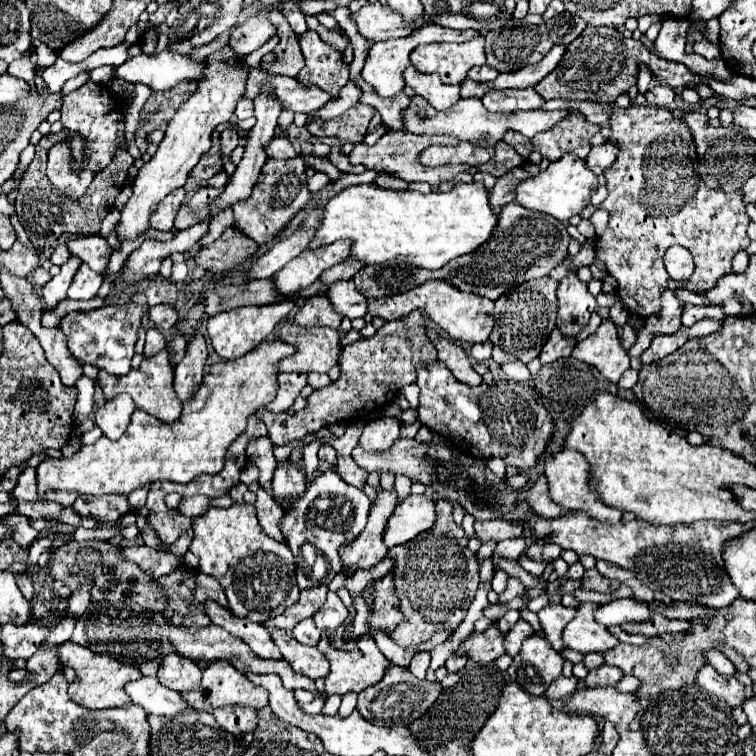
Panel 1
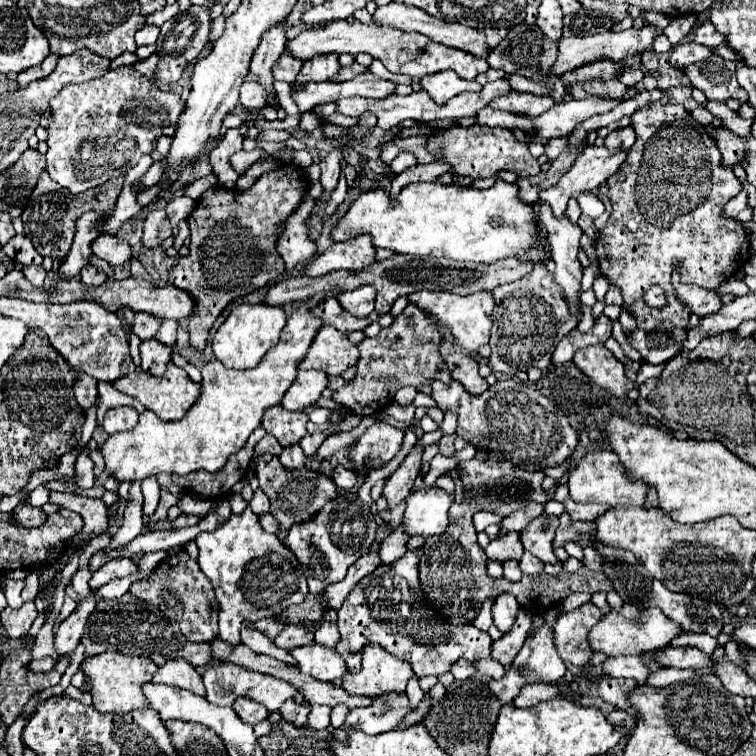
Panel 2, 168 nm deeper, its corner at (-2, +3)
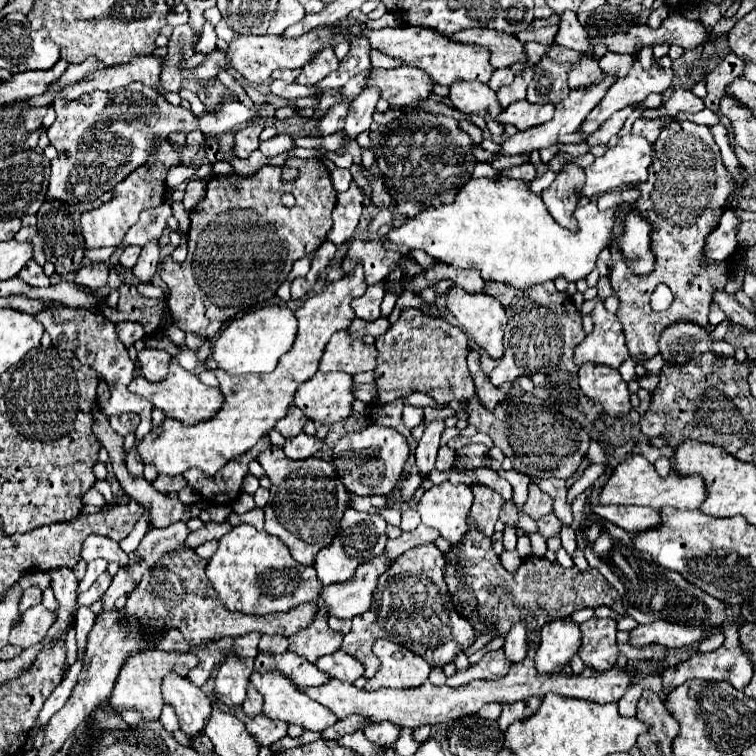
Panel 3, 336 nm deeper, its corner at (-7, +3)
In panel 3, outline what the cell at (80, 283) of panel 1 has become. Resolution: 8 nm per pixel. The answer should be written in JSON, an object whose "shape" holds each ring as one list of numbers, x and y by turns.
{"shape":[[87,263,77,271,75,283,91,287,91,289,99,289,107,285,107,277,109,277,107,263]]}

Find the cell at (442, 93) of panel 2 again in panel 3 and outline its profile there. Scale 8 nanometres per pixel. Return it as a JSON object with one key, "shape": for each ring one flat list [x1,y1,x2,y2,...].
{"shape":[[479,81,453,83,449,97,455,103,455,109,459,109,461,113,475,113,483,119,491,115,491,119,495,121,499,111,503,111,503,107,499,107,495,91]]}

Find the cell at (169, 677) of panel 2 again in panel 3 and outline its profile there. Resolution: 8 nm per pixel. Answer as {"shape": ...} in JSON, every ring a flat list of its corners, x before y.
{"shape":[[167,675,161,689,165,703,169,703,175,711,179,729,185,733,185,737,199,737,207,725,207,719,211,717,211,703,207,695,189,679,183,679,179,675]]}

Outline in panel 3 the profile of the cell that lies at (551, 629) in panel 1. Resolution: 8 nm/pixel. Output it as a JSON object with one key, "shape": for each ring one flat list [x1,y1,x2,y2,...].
{"shape":[[593,617,581,623,583,643,579,647,579,657,587,667,595,667,597,671,607,671,617,663,619,649,615,643,617,623,613,619]]}

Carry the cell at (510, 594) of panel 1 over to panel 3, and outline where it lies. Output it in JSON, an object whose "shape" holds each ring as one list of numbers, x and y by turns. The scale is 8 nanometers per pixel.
{"shape":[[503,551,501,553,501,563,507,571,515,571,515,567,519,567,519,563,521,563,521,557,519,557,517,551]]}

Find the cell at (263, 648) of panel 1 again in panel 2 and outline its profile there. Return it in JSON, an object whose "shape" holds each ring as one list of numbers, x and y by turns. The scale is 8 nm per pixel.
{"shape":[[242,627,242,643,248,645,254,653,264,653,264,655,270,655,274,659,280,659,284,663,294,665,294,657,286,649,278,647,270,637,266,637,256,627]]}

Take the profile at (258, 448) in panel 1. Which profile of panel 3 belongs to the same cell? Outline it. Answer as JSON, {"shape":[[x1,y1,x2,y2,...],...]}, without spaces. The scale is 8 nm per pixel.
{"shape":[[271,445,259,453,257,461,271,479,271,497,265,505,265,531,279,537,297,563,313,565,315,555,333,543,343,513,351,507,347,489,335,475,331,463,319,457,293,461,283,455,281,447]]}

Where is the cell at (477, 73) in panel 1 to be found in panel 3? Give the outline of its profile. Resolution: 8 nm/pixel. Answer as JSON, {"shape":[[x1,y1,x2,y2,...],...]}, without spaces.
{"shape":[[499,69,499,71,493,73,493,77,491,77,491,81,489,81,489,87,491,87,493,91,497,91,499,87,509,85,509,83,513,81,513,77,515,77,515,73,513,73,511,69]]}

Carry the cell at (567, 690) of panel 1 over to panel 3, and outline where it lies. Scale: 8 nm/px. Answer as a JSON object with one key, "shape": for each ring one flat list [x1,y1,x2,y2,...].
{"shape":[[531,697,531,699,525,699,525,701,517,701,517,703,511,703,511,705,503,705,503,711,501,711,499,719,497,719,499,729,505,733,511,723,531,717,537,711,539,703,541,703,539,697]]}

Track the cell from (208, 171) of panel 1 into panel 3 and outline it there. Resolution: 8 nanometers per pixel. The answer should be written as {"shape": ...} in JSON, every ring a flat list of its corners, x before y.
{"shape":[[261,123,239,129,237,135,235,135,235,145,233,145,235,155,237,155,237,157,249,157,249,155,259,147,257,139,259,139,259,135,261,135,263,129,265,129,265,127,263,127]]}

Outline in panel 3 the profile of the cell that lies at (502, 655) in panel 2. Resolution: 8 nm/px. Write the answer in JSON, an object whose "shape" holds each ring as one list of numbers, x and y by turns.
{"shape":[[503,649,489,651,483,655,483,659,475,665,469,665,465,671,455,671,451,677,447,678,447,686,459,687,467,685,475,679,499,679,507,675,511,667,511,661,503,655]]}

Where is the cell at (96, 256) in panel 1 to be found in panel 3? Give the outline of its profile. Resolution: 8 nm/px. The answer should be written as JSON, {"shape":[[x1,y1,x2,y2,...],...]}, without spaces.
{"shape":[[127,245,127,247,123,249,121,257,119,257,119,263,121,263,123,267,131,269,131,267,137,263,137,257,139,257,139,253,141,253,141,247,139,247,139,245]]}

